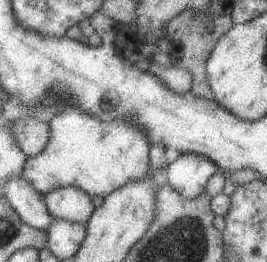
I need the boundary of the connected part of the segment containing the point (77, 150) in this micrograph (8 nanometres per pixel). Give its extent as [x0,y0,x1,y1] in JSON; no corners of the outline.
[22,105,152,198]

